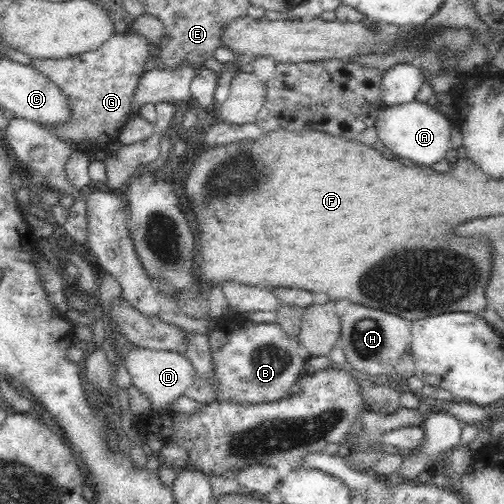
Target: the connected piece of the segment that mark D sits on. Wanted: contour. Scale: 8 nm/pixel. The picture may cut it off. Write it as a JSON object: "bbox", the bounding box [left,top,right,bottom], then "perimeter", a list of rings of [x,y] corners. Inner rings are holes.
{"bbox":[125,346,195,414],"perimeter":[[[134,346],[125,354],[126,369],[132,377],[132,385],[150,400],[150,413],[166,414],[174,411],[174,402],[185,396],[186,390],[194,385],[195,369],[188,357],[179,352],[150,350]]]}

